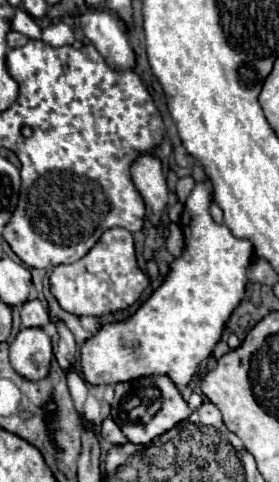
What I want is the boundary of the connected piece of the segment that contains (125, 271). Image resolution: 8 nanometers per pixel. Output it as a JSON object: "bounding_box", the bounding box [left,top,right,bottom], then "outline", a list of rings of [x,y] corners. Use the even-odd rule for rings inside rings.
{"bounding_box":[50,227,148,315],"outline":[[[112,227],[102,233],[98,243],[78,261],[70,265],[54,267],[50,275],[50,289],[60,307],[74,315],[106,315],[132,305],[146,289],[148,279],[140,271],[134,251],[132,233],[120,227]]]}

